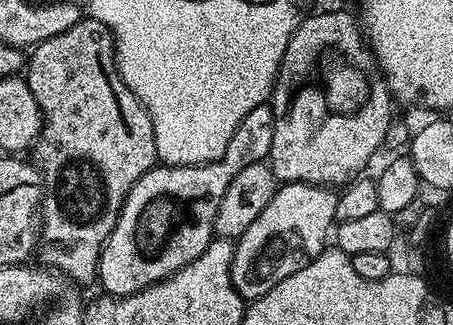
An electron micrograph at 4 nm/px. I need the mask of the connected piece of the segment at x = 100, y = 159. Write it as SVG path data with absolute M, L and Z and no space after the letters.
M91 16L81 17L66 32L50 36L31 47L26 81L44 117L44 127L34 143L34 165L46 187L38 211L42 238L60 246L55 265L59 273L77 284L97 281L100 253L120 215L122 204L142 175L157 165L154 128L146 108L126 88L116 67L116 42L110 28Z

